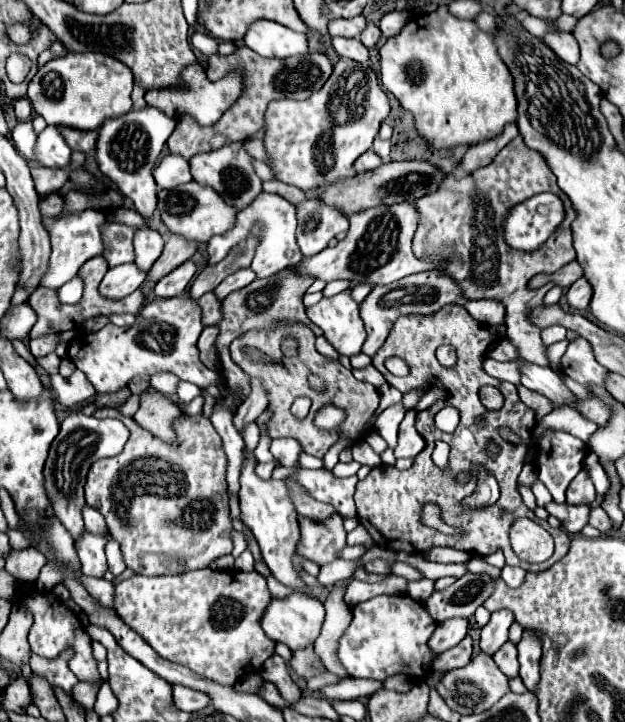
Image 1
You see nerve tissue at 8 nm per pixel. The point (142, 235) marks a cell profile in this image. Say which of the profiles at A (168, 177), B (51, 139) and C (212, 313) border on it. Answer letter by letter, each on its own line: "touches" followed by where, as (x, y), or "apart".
A: apart
B: apart
C: apart

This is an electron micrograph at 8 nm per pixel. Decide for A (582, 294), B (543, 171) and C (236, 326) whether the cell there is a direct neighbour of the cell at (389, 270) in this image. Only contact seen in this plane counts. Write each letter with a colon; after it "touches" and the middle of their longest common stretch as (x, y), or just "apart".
A: apart
B: touches (414, 235)
C: touches (303, 275)

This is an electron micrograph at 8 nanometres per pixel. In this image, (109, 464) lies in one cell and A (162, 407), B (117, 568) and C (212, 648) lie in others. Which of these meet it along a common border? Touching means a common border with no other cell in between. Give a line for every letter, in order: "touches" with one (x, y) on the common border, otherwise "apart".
A: touches (155, 434)
B: touches (120, 550)
C: touches (171, 574)

